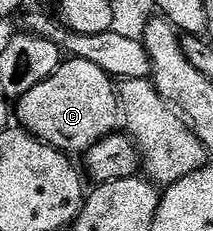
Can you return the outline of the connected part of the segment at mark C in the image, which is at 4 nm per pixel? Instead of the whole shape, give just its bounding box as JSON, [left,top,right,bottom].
[16,57,124,156]

